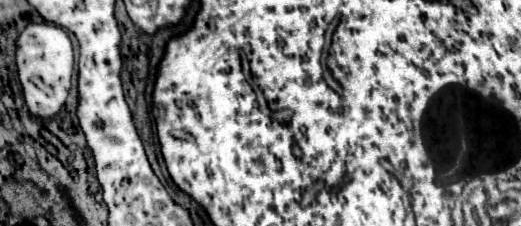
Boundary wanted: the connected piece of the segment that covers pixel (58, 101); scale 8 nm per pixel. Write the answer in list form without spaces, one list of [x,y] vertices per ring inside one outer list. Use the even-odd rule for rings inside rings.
[[[30,23],[18,37],[16,65],[30,113],[40,119],[54,117],[66,103],[74,73],[74,51],[66,31],[52,23],[42,23],[42,25]]]

